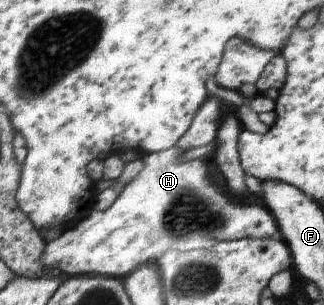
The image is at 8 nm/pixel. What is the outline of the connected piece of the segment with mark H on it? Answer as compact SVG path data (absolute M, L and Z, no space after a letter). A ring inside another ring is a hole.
M172 147L167 151L162 151L161 153L152 153L142 156L144 163L141 173L137 175L135 179L132 179L124 188L118 191L117 199L107 208L105 211L97 211L95 209L89 211L77 225L72 229L67 229L61 232L60 236L45 244L45 251L43 251L43 261L44 269L59 269L59 272L63 271L67 277L73 275L97 275L103 277L120 278L124 279L128 276L134 269L145 267L149 261L161 257L165 251L175 249L181 252L188 252L191 250L200 249L211 249L214 242L229 241L229 240L239 240L241 238L251 238L251 239L281 239L284 240L281 231L279 231L277 222L275 218L270 214L265 208L256 204L245 204L240 201L234 201L229 193L223 194L220 192L219 188L215 183L211 183L207 176L207 165L203 162L203 159L192 159L189 161L181 161L181 155L184 151L177 149L177 147Z

